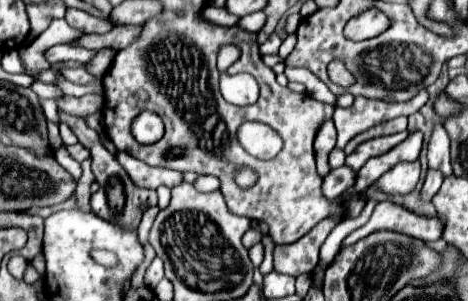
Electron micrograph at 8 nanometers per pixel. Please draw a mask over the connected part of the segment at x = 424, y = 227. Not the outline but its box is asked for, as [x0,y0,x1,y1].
[341,199,443,247]

